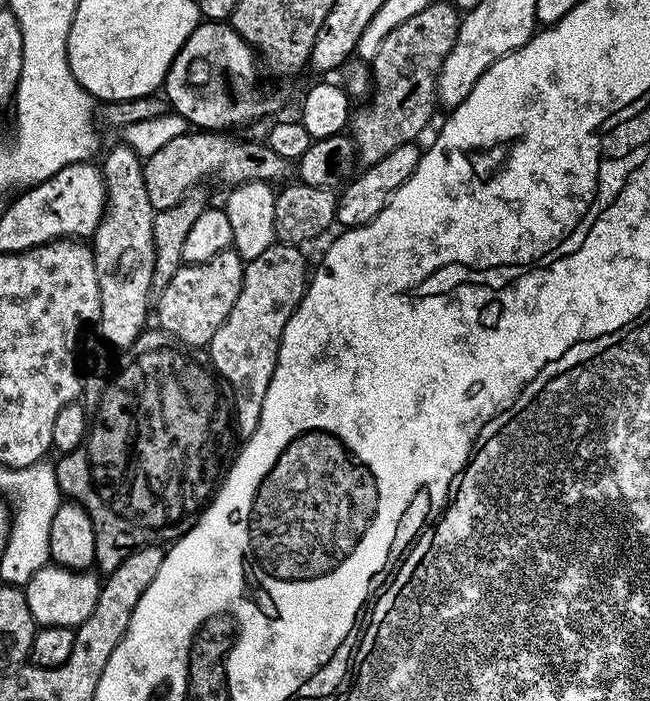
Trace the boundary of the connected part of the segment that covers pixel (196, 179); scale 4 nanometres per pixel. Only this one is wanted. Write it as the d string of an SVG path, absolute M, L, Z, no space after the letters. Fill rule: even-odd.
M187 130L180 137L172 138L156 153L143 157L144 182L146 184L146 194L150 194L150 206L156 212L166 210L178 202L182 202L190 192L197 191L201 187L207 176L217 176L222 183L227 186L245 184L255 180L266 180L269 182L283 181L290 168L289 161L278 158L274 150L270 150L267 143L251 144L248 140L234 140L230 134L221 134L216 130Z

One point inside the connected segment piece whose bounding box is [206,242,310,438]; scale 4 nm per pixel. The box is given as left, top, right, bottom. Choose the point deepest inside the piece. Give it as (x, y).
(245, 350)

